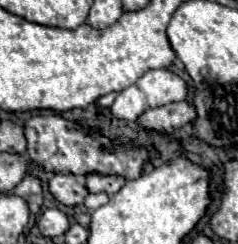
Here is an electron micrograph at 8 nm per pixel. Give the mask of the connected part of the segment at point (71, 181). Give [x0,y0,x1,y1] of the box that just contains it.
[49,175,89,205]

